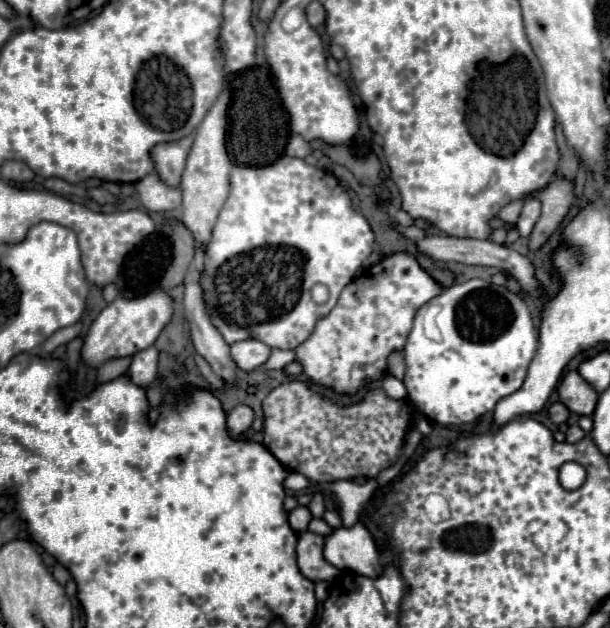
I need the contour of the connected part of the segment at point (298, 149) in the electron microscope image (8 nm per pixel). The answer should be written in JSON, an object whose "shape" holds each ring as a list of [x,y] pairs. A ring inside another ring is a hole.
{"shape":[[[294,135],[294,137],[288,141],[288,145],[286,145],[286,155],[290,155],[290,157],[300,157],[300,159],[304,159],[304,157],[310,155],[310,153],[312,153],[310,145],[308,145],[300,135]]]}

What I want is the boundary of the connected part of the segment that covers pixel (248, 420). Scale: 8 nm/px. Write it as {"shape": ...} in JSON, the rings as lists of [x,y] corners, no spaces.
{"shape":[[[238,405],[226,417],[226,431],[230,435],[240,435],[252,425],[252,419],[254,419],[252,409],[246,407],[246,405]]]}

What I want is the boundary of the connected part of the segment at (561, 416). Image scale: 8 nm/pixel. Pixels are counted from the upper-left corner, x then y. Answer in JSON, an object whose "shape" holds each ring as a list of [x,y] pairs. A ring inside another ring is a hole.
{"shape":[[[556,401],[556,403],[552,403],[552,405],[550,405],[550,409],[548,409],[548,415],[550,415],[550,421],[552,421],[552,423],[556,423],[556,425],[562,425],[562,423],[566,423],[566,421],[568,421],[568,417],[570,417],[570,411],[564,407],[564,403]]]}

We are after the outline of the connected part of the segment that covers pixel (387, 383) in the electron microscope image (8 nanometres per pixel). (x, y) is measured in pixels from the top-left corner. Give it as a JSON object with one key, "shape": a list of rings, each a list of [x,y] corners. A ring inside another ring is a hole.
{"shape":[[[386,373],[386,377],[382,379],[382,389],[392,399],[406,399],[406,387],[404,387],[404,383],[400,379],[396,379],[394,375],[390,375],[390,373]]]}

